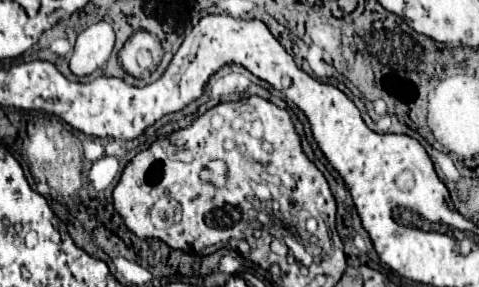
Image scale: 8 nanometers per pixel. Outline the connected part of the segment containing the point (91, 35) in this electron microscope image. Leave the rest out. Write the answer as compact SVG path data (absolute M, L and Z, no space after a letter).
M98 22L78 34L74 54L70 58L70 70L76 76L88 76L96 72L114 48L114 30L108 22Z

